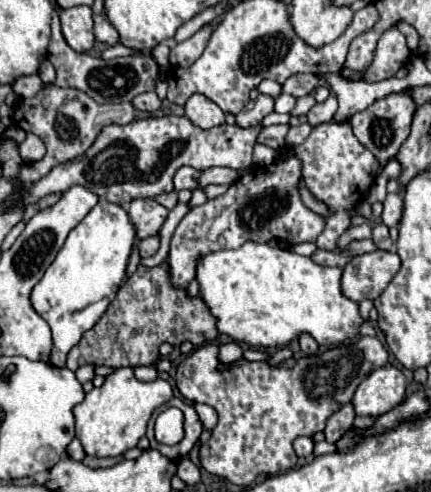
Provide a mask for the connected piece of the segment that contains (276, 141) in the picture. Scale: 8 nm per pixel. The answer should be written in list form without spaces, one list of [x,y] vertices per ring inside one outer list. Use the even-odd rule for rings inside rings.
[[[271,125],[271,127],[265,127],[259,137],[257,137],[257,143],[263,143],[263,145],[269,145],[271,149],[283,149],[283,141],[285,141],[285,135],[289,131],[289,125]]]

